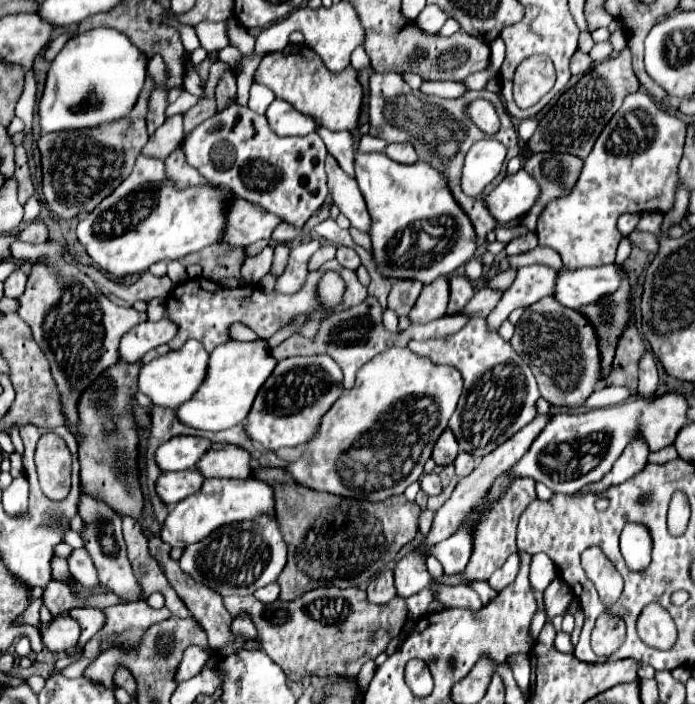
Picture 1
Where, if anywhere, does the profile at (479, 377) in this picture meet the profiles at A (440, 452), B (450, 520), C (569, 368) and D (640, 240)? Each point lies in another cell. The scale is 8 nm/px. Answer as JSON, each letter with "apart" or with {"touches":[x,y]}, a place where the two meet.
{"A":{"touches":[454,436]},"B":{"touches":[508,439]},"C":{"touches":[528,366]},"D":"apart"}

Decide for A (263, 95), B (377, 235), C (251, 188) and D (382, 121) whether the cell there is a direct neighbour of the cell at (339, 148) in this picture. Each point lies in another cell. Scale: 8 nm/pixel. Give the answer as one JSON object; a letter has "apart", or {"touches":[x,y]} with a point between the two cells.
{"A":"apart","B":{"touches":[353,155]},"C":{"touches":[323,142]},"D":"apart"}

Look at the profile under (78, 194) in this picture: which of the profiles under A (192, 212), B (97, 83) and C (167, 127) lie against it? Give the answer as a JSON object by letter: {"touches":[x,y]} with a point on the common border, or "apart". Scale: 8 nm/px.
{"A":{"touches":[113,190]},"B":{"touches":[101,124]},"C":{"touches":[145,144]}}

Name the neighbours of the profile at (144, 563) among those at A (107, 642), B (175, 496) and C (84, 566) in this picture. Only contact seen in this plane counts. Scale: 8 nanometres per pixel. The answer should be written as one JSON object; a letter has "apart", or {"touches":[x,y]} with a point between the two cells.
{"A":{"touches":[169,610]},"B":"apart","C":"apart"}

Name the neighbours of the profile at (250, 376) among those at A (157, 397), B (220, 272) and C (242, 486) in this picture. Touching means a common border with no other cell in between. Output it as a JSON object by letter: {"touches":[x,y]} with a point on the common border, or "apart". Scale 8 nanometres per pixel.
{"A":{"touches":[201,384]},"B":"apart","C":"apart"}

